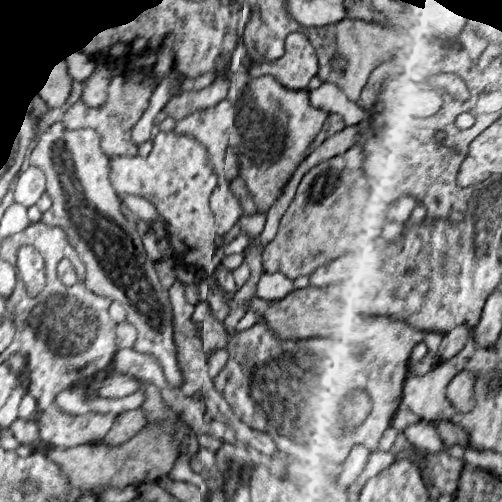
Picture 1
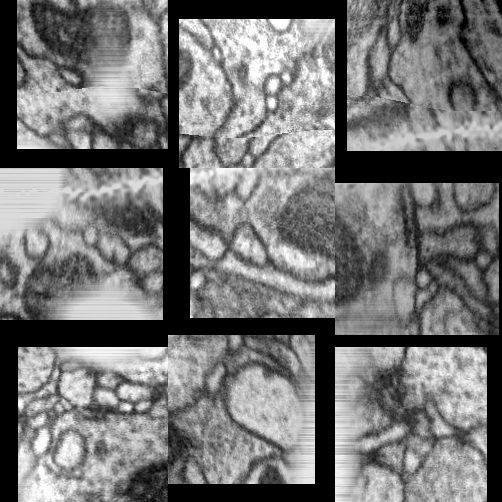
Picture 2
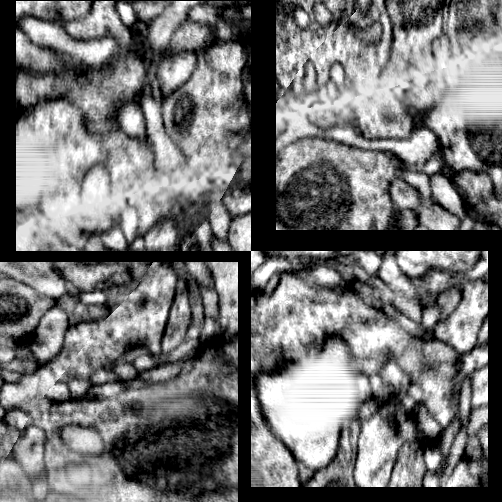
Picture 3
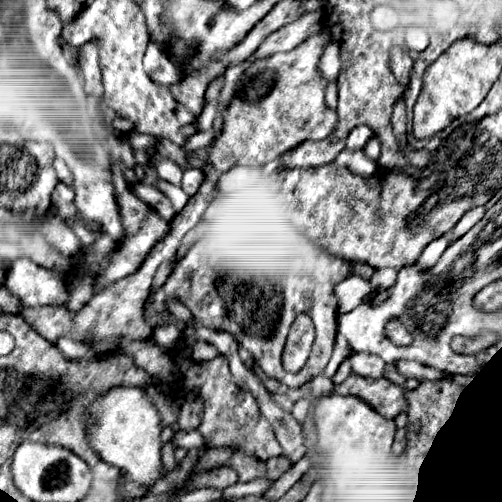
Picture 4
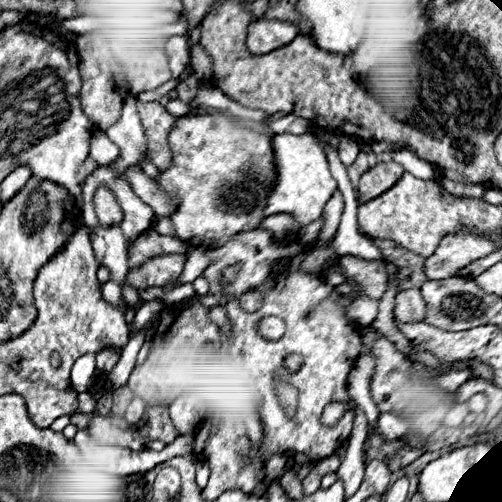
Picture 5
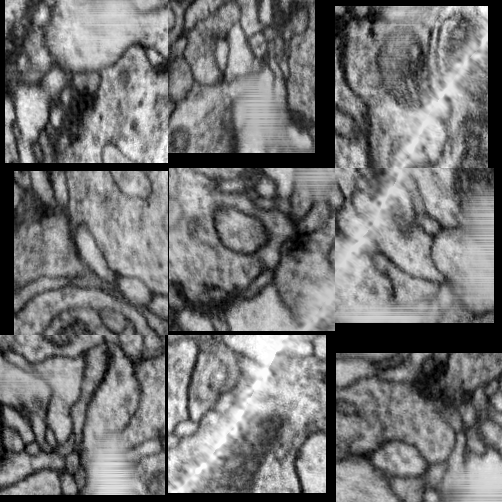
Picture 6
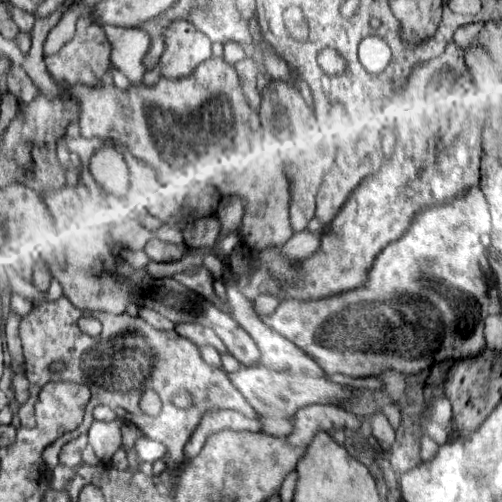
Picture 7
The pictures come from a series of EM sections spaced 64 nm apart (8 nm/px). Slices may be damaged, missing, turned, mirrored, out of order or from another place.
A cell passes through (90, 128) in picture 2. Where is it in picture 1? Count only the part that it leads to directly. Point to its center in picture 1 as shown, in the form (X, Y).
(141, 207)

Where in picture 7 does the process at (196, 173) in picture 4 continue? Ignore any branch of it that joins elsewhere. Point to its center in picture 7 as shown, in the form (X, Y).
(222, 127)

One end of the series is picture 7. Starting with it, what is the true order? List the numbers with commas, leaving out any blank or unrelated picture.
7, 2, 1, 4, 3, 5, 6

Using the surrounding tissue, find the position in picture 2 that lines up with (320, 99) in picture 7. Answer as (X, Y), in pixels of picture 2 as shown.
(225, 43)

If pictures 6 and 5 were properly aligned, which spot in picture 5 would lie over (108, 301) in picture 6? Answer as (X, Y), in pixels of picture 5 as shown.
(400, 317)

